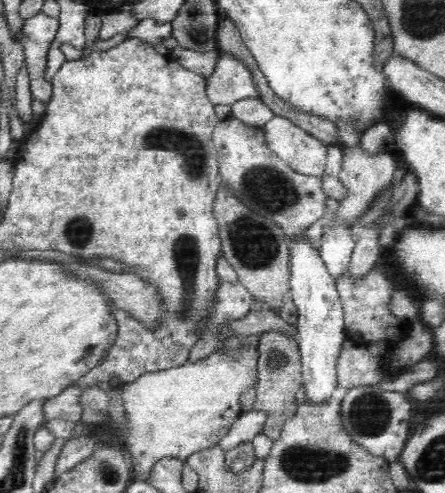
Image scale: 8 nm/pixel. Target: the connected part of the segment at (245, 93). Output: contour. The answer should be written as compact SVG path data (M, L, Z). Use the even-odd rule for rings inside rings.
M220 51L216 69L206 77L206 94L214 104L234 104L244 98L259 98L252 75L244 64Z

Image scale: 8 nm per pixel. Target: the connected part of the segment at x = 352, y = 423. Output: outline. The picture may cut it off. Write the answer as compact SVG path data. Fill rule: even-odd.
M376 384L352 385L342 393L341 426L344 426L352 441L389 463L398 460L410 436L410 412L413 405L408 401L406 393L381 390Z

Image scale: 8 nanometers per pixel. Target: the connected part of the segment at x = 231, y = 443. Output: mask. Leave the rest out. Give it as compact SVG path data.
M259 409L243 411L235 420L230 431L219 440L219 447L224 450L236 448L240 443L252 441L256 435L263 432L267 420L267 413Z

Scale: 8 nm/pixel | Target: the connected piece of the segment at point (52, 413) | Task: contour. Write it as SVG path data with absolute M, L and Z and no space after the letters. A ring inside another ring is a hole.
M70 385L60 394L46 400L43 404L43 412L46 420L62 419L72 422L79 422L82 416L83 406L80 404L80 396L89 386L81 387Z

